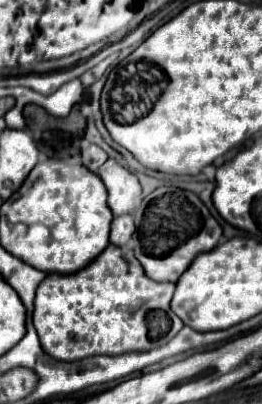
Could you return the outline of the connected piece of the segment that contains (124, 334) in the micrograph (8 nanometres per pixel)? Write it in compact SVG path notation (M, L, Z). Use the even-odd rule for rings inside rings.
M108 245L86 269L80 269L74 275L48 275L38 287L32 319L42 349L56 361L80 361L92 355L122 355L160 347L184 327L182 319L170 309L175 287L176 283L146 277L130 247Z

